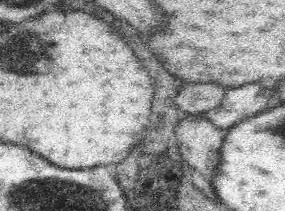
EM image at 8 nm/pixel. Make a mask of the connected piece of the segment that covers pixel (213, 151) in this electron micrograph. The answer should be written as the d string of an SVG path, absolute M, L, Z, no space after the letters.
M192 114L178 122L175 137L180 155L190 168L212 181L218 172L221 160L220 146L226 136L226 129L216 128L201 115Z

